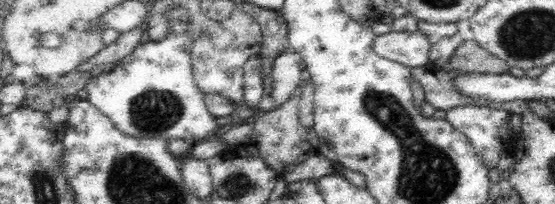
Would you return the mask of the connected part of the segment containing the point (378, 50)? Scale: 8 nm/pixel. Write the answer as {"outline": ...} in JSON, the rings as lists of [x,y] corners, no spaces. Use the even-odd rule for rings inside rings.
{"outline":[[[390,32],[374,40],[375,53],[403,66],[423,67],[430,60],[432,40],[424,32]]]}

